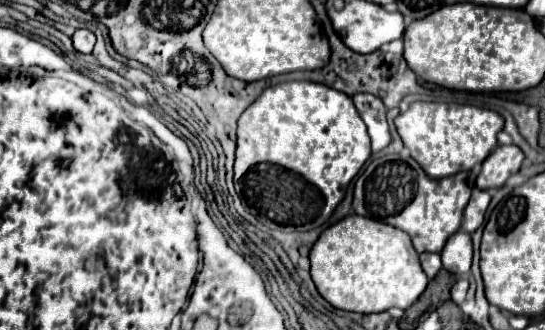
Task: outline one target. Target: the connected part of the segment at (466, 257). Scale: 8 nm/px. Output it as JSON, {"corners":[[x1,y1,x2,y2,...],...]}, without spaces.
{"corners":[[456,231,448,241,446,247,442,249,442,265,454,275,464,275,470,271,472,265,472,241,470,233,466,231]]}

